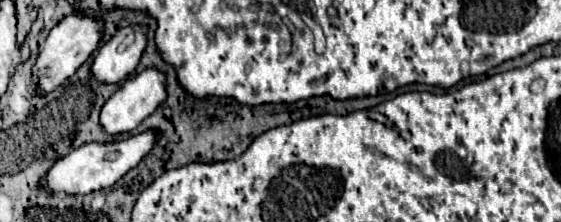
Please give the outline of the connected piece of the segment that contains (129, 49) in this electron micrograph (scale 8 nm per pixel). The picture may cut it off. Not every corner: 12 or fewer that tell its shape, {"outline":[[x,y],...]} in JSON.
{"outline":[[126,26],[92,62],[92,78],[118,84],[146,48],[146,30]]}

